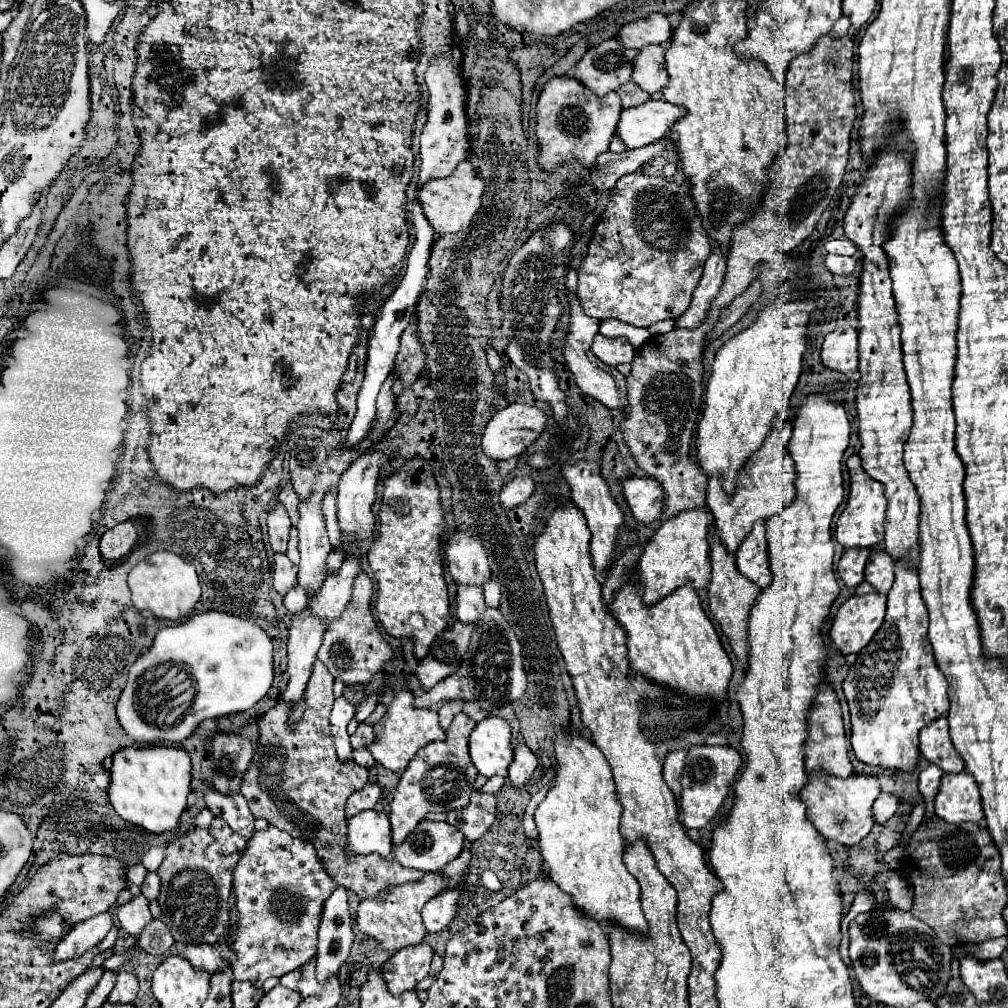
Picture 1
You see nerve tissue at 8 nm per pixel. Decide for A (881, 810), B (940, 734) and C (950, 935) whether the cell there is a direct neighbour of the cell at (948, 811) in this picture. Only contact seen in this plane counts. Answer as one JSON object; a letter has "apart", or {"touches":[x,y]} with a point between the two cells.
{"A":"apart","B":{"touches":[954,772]},"C":{"touches":[953,823]}}

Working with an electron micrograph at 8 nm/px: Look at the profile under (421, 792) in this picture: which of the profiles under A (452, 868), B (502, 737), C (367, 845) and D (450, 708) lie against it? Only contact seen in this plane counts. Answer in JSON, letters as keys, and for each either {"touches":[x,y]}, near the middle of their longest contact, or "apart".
{"A":"apart","B":{"touches":[469,750]},"C":{"touches":[391,829]},"D":{"touches":[452,720]}}

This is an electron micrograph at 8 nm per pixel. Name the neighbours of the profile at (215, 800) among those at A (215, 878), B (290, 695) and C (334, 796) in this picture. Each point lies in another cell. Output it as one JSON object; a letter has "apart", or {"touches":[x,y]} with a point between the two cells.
{"A":{"touches":[232,828]},"B":"apart","C":{"touches":[247,804]}}

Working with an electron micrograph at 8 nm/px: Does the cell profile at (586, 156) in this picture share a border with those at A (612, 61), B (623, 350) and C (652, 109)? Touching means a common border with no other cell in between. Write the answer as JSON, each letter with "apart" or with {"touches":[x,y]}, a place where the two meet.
{"A":{"touches":[591,89]},"B":"apart","C":{"touches":[618,120]}}

